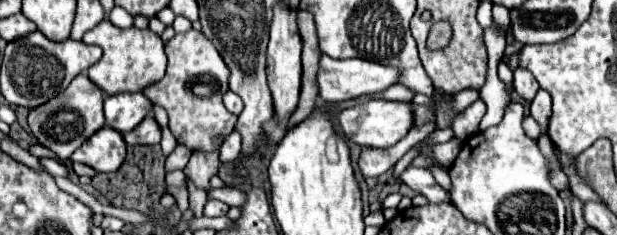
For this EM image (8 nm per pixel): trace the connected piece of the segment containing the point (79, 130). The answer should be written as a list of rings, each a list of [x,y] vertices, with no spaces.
[[[80,74],[78,78],[74,78],[74,82],[70,82],[70,86],[62,94],[30,110],[28,126],[42,146],[52,150],[60,160],[68,160],[82,142],[86,142],[94,132],[98,132],[104,126],[102,102],[104,92],[98,86],[94,86],[86,74]]]

